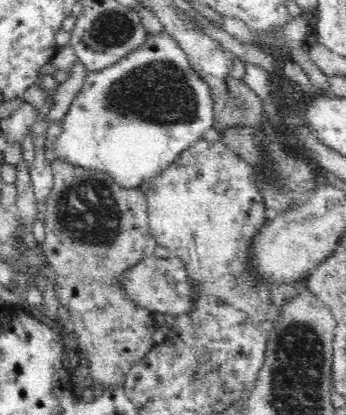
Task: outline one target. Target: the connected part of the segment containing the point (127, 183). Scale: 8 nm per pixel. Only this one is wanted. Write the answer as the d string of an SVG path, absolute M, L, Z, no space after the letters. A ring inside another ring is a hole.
M165 31L162 33L154 33L146 37L146 43L136 49L134 53L128 53L126 57L122 57L118 63L100 69L98 71L90 72L85 79L84 85L80 93L74 99L67 115L63 120L62 134L58 137L51 138L50 148L55 153L56 159L68 161L71 165L76 165L82 169L94 169L95 171L102 171L108 176L114 178L114 182L124 188L139 188L144 181L157 177L161 172L164 172L180 154L182 154L188 147L191 147L196 141L204 137L204 133L213 128L214 125L214 98L209 88L209 85L202 81L202 78L192 69L190 62L184 50L174 41Z

